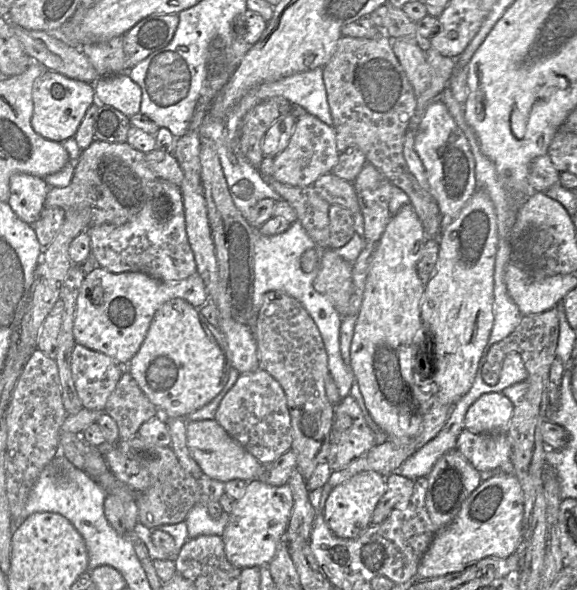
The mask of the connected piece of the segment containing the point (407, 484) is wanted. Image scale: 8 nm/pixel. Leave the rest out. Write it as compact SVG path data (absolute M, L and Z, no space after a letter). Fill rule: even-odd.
M395 471L386 477L386 488L372 515L372 524L382 523L397 505L408 501L413 493L414 481Z

